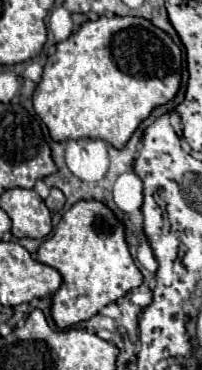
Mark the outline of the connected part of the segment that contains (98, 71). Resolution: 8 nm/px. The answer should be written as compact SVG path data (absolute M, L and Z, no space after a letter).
M99 16L95 22L83 22L77 32L57 44L55 54L49 56L43 66L43 78L33 92L33 106L43 124L49 128L51 138L57 142L99 138L113 148L123 148L151 110L177 94L181 82L181 62L181 50L149 20L135 16Z

